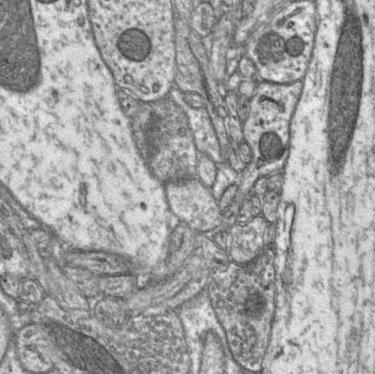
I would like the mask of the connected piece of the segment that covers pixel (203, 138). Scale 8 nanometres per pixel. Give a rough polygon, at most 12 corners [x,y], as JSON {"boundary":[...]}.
{"boundary":[[175,86],[168,97],[185,112],[197,150],[227,162],[207,109],[191,107]]}

